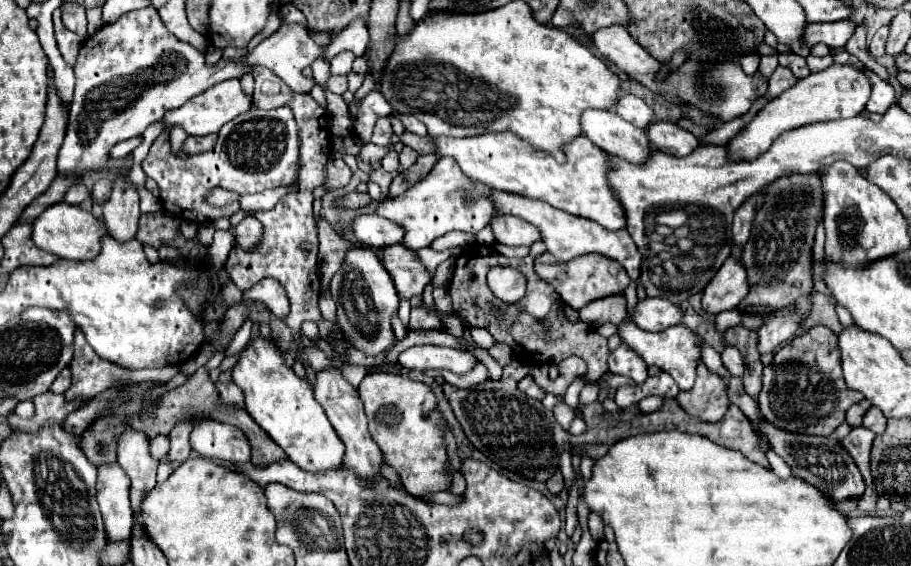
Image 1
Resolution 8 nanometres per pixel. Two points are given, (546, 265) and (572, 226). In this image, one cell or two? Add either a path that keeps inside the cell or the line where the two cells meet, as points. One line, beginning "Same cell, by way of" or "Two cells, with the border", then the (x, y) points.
Two cells, with the border (547, 252), (551, 253), (558, 262), (569, 262), (583, 255), (604, 255), (606, 258), (620, 263), (632, 280)

